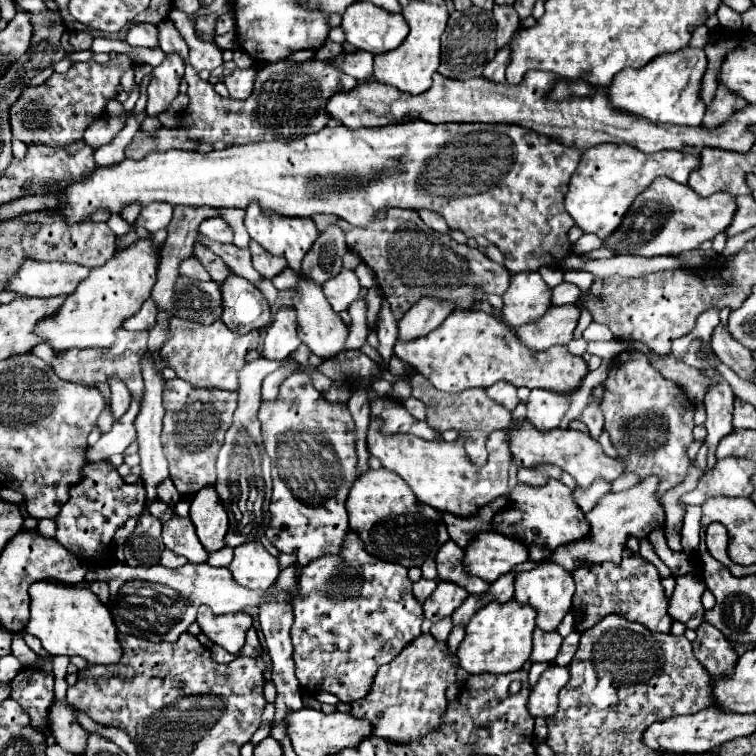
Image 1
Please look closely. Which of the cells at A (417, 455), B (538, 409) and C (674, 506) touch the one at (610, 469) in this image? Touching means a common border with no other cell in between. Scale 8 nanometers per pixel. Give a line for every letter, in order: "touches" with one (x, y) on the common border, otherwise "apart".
A: touches (507, 446)
B: touches (538, 428)
C: apart

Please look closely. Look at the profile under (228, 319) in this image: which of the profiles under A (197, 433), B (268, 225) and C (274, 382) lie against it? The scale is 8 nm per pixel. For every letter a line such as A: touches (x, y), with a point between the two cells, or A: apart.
A: apart
B: apart
C: apart

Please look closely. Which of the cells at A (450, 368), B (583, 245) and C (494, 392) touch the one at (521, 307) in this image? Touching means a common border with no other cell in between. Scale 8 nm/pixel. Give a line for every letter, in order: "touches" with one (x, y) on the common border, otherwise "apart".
A: touches (507, 325)
B: apart
C: apart

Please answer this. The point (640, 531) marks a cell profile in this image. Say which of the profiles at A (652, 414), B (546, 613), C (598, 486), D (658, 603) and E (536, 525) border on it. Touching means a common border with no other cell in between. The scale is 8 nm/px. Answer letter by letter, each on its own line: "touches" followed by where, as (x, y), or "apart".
A: touches (657, 483)
B: touches (559, 565)
C: touches (598, 500)
D: touches (602, 562)
E: touches (572, 541)

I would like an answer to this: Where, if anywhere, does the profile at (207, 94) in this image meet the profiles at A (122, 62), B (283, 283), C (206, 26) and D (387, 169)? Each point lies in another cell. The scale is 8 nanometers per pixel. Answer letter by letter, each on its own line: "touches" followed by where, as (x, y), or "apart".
A: apart
B: apart
C: apart
D: touches (275, 138)

